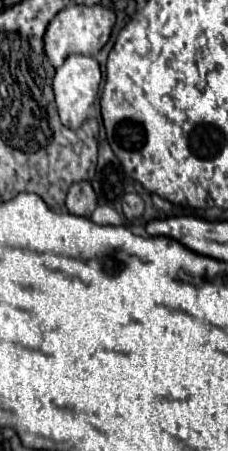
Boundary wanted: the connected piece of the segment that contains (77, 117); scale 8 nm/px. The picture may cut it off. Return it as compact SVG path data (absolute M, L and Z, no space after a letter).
M70 55L62 67L56 69L54 75L54 97L56 97L56 107L58 107L58 115L62 125L70 127L70 129L78 129L86 117L88 117L88 109L94 103L98 89L100 89L100 65L94 57L88 55Z

